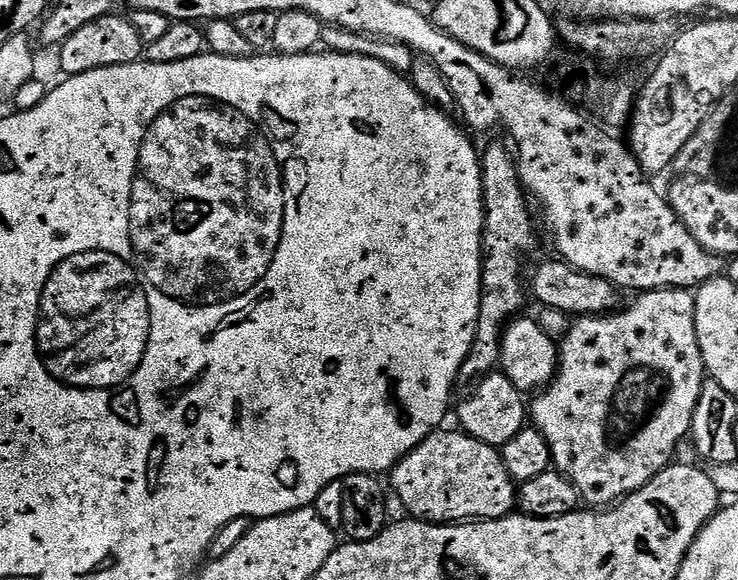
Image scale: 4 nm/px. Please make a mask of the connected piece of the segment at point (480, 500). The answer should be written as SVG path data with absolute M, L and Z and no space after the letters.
M437 430L427 436L413 452L403 456L390 473L392 488L408 511L405 513L425 522L475 522L509 515L518 504L518 484L504 465L501 453L493 445L476 440L463 430L444 431Z

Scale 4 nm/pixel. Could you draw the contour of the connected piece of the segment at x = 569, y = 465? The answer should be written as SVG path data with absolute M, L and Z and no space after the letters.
M658 288L655 292L642 292L635 297L636 304L629 306L625 312L612 312L601 316L581 316L575 321L576 324L561 339L558 344L560 353L560 366L556 370L556 376L551 384L543 389L530 404L530 420L535 429L544 435L549 444L549 454L552 456L551 463L555 471L560 472L570 483L580 491L580 499L588 506L611 506L636 492L642 486L654 478L673 463L676 447L680 439L687 437L692 431L692 419L694 410L698 406L698 398L702 394L702 386L706 379L704 363L702 362L702 350L698 346L698 334L694 326L694 306L696 297L691 291L682 288Z

